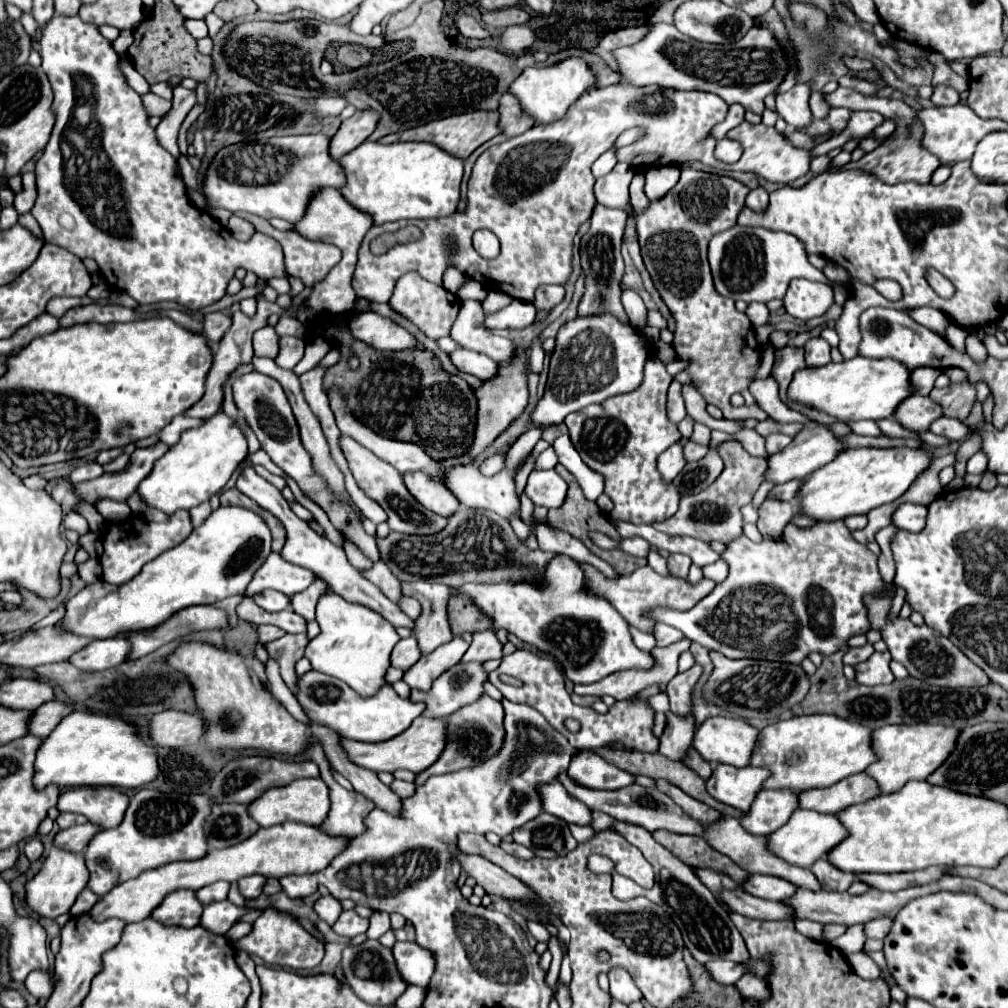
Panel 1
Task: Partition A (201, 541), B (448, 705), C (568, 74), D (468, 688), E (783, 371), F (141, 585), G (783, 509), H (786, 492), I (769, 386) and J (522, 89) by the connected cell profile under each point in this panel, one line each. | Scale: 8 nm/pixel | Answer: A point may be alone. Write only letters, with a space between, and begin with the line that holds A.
A F
B D
C J
E
G
H
I

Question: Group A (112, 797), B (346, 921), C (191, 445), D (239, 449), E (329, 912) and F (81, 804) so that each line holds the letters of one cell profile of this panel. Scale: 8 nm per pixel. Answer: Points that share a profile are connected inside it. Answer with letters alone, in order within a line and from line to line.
A F
B
C D
E

